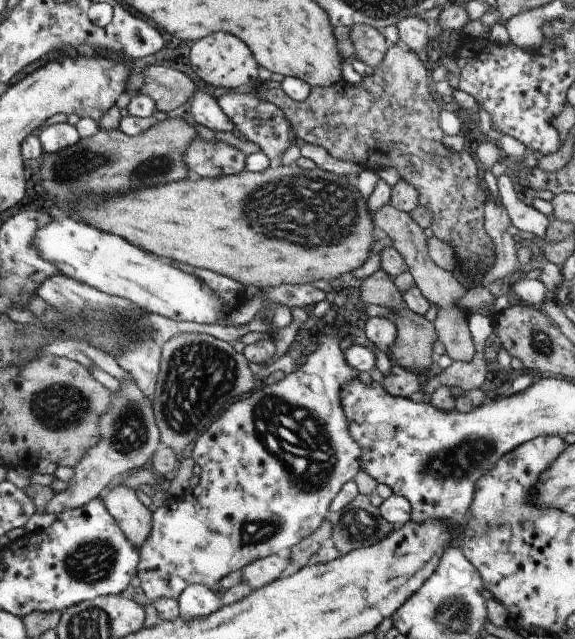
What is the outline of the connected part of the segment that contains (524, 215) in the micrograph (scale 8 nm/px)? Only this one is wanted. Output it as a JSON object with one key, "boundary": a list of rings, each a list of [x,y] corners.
{"boundary":[[[505,173],[496,177],[499,199],[515,228],[525,232],[532,232],[535,236],[543,239],[548,225],[547,217],[519,200],[517,193],[513,191],[513,184],[516,181],[505,175]]]}

